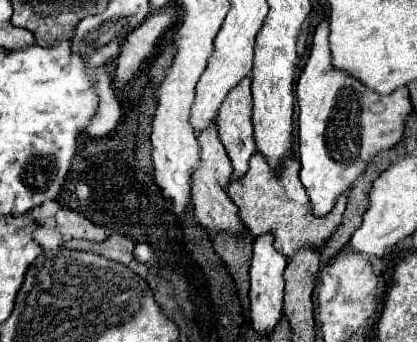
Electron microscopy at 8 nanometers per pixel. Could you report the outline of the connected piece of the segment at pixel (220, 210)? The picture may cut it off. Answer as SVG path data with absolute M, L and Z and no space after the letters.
M212 122L206 130L202 130L198 140L200 140L200 164L194 170L194 174L192 174L192 204L194 204L196 222L202 224L208 232L222 232L222 230L226 230L226 232L238 234L246 226L238 218L236 206L234 206L234 202L230 200L230 196L226 192L226 184L228 184L230 176L232 176L232 164L230 164L230 158L226 154L226 148L218 140L218 126L216 126L216 122Z

